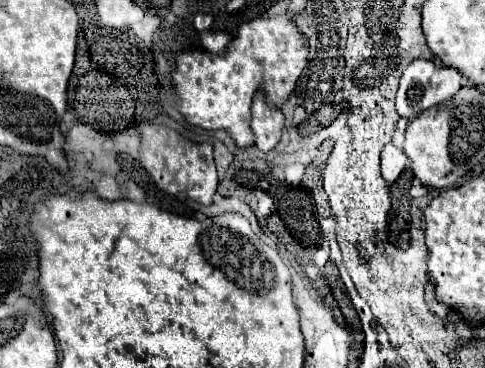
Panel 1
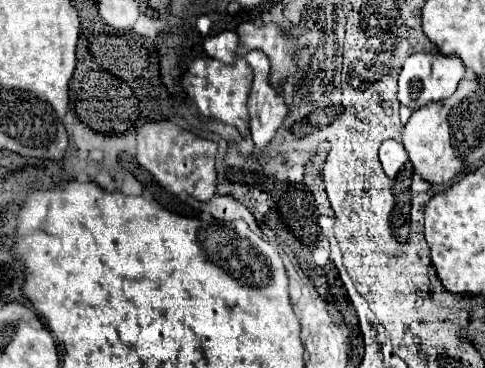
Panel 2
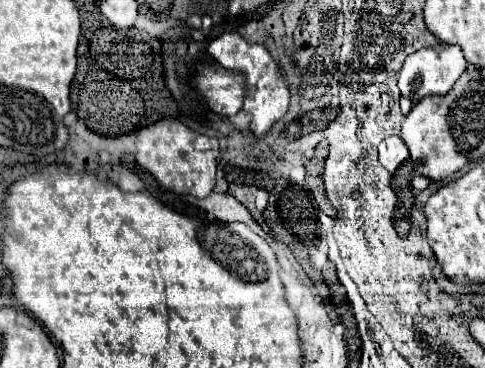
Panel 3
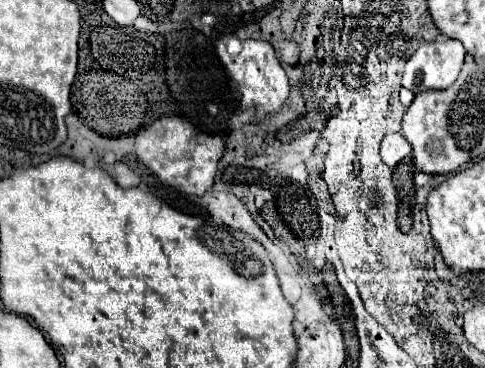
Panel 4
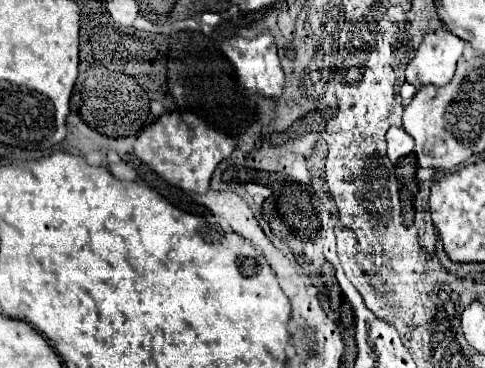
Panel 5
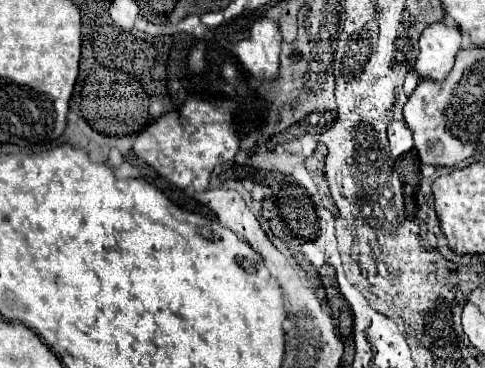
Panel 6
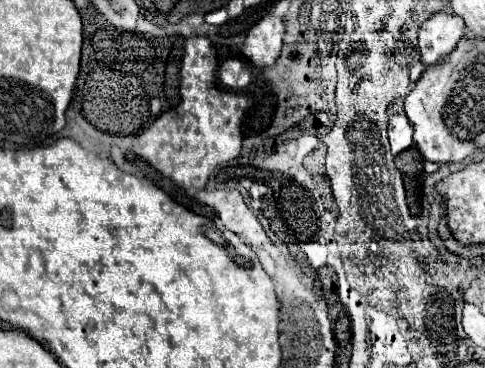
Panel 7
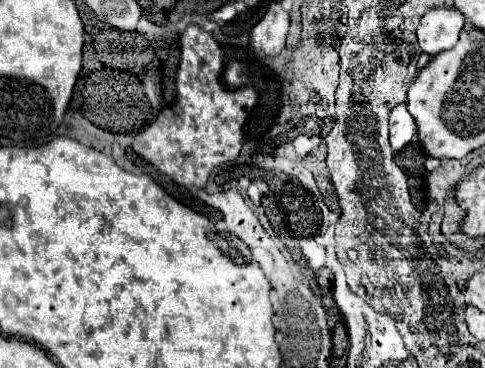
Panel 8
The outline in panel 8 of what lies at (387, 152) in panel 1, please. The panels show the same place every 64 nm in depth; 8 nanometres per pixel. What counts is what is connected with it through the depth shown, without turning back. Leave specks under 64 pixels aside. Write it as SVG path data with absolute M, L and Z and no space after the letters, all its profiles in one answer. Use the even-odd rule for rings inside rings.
M398 104L390 112L390 144L398 152L416 136L416 122L408 112L406 104Z

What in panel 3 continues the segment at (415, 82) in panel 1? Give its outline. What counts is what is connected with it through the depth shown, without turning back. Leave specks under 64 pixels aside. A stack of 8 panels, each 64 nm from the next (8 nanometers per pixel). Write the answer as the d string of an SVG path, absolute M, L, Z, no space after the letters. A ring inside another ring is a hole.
M438 44L434 48L422 48L406 58L398 78L398 88L412 102L418 102L420 98L430 94L448 94L464 70L466 70L466 60L464 60L464 54L460 52L460 46Z

